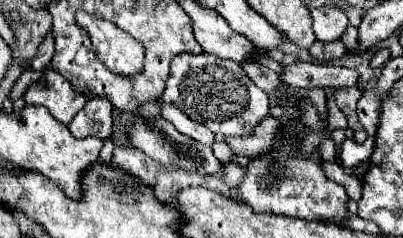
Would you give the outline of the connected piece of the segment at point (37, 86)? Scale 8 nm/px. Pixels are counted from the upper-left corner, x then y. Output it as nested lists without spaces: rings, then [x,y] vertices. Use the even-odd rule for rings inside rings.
[[[48,69],[40,81],[28,87],[28,91],[24,93],[24,101],[44,105],[54,119],[68,125],[72,117],[84,107],[86,95],[74,91],[70,81],[66,81],[54,69]]]

